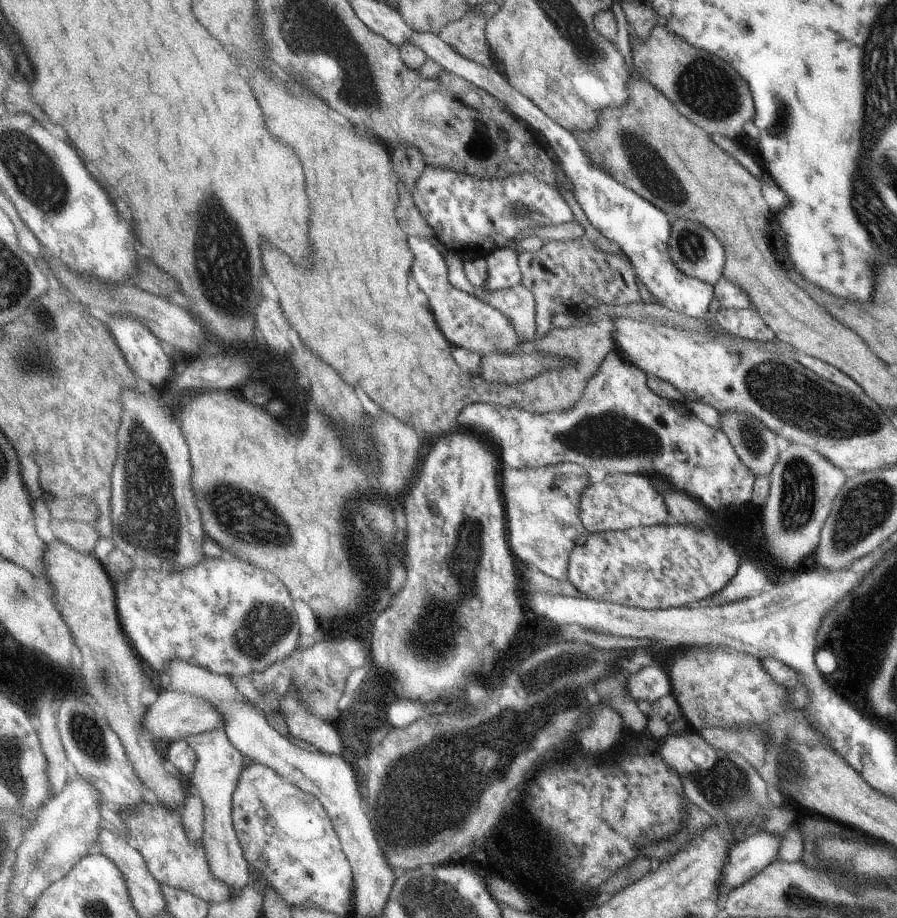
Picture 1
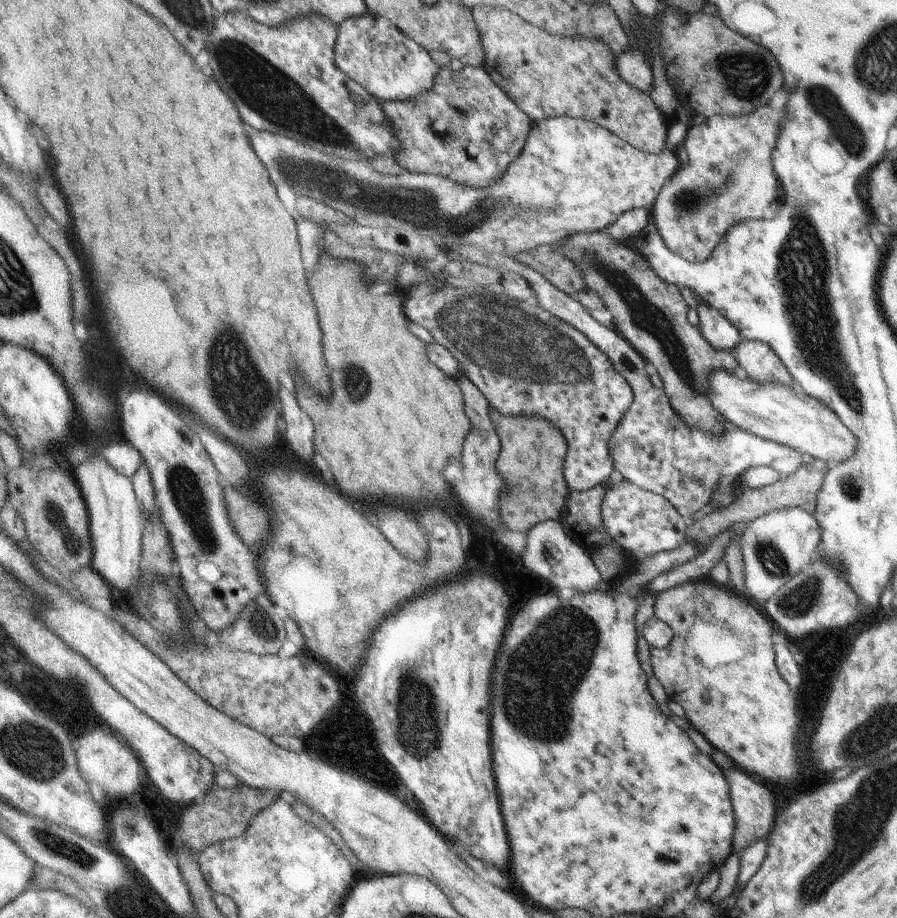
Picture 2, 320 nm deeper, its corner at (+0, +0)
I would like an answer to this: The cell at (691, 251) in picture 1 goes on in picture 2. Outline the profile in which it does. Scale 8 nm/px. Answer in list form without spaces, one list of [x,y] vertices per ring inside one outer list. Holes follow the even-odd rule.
[[[763,105],[739,116],[713,115],[700,125],[686,129],[682,144],[687,154],[687,166],[685,168],[679,166],[675,174],[667,180],[649,212],[654,219],[658,235],[661,236],[661,240],[665,240],[665,246],[671,252],[679,254],[679,236],[697,236],[696,240],[689,238],[681,240],[681,254],[689,260],[701,262],[712,254],[721,238],[733,226],[746,221],[747,218],[763,219],[765,208],[777,198],[779,190],[780,182],[777,182],[771,163],[778,133],[785,120],[784,108],[770,108]]]

